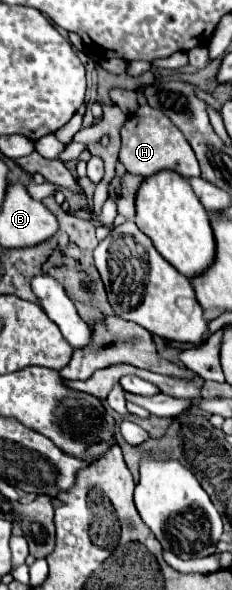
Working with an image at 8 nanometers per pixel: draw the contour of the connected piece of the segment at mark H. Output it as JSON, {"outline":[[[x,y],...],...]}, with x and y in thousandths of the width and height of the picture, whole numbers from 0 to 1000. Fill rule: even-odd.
{"outline":[[[612,176],[586,193],[552,197],[517,227],[526,227],[517,275],[543,281],[552,292],[664,298],[698,288],[741,288],[793,302],[819,302],[828,295],[862,298],[862,281],[810,237],[784,231],[767,217],[750,217],[750,210],[690,186],[664,186],[638,176]]]}

